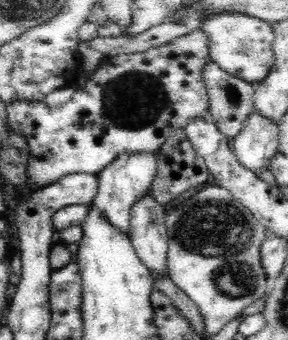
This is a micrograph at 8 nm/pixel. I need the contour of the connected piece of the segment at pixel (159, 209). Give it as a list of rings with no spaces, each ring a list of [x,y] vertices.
[[[146,194],[131,211],[129,237],[146,268],[154,274],[169,278],[168,231],[165,226],[167,207]]]

